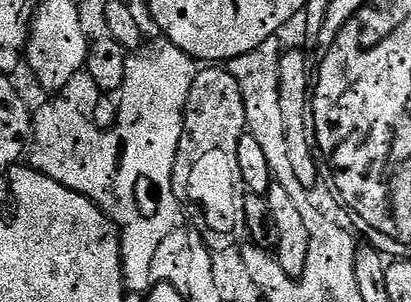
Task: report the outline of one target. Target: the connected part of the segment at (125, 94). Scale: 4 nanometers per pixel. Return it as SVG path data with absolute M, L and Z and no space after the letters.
M158 40L151 47L140 48L130 55L125 64L125 76L118 95L122 111L121 126L111 136L99 136L77 112L72 104L53 104L39 114L39 122L32 125L32 167L42 171L59 184L76 191L103 211L119 232L123 248L137 248L137 254L153 254L157 250L187 250L201 252L203 237L189 221L173 192L173 164L181 144L185 104L189 88L197 73L196 59L166 40Z

